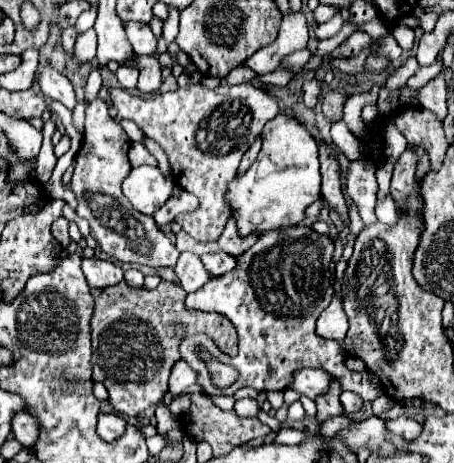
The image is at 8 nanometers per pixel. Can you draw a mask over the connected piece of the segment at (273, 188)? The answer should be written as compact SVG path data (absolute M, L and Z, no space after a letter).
M280 113L264 125L262 149L254 165L228 185L226 199L232 207L232 217L238 223L240 235L298 225L304 219L304 209L320 199L320 181L316 139L296 117Z

